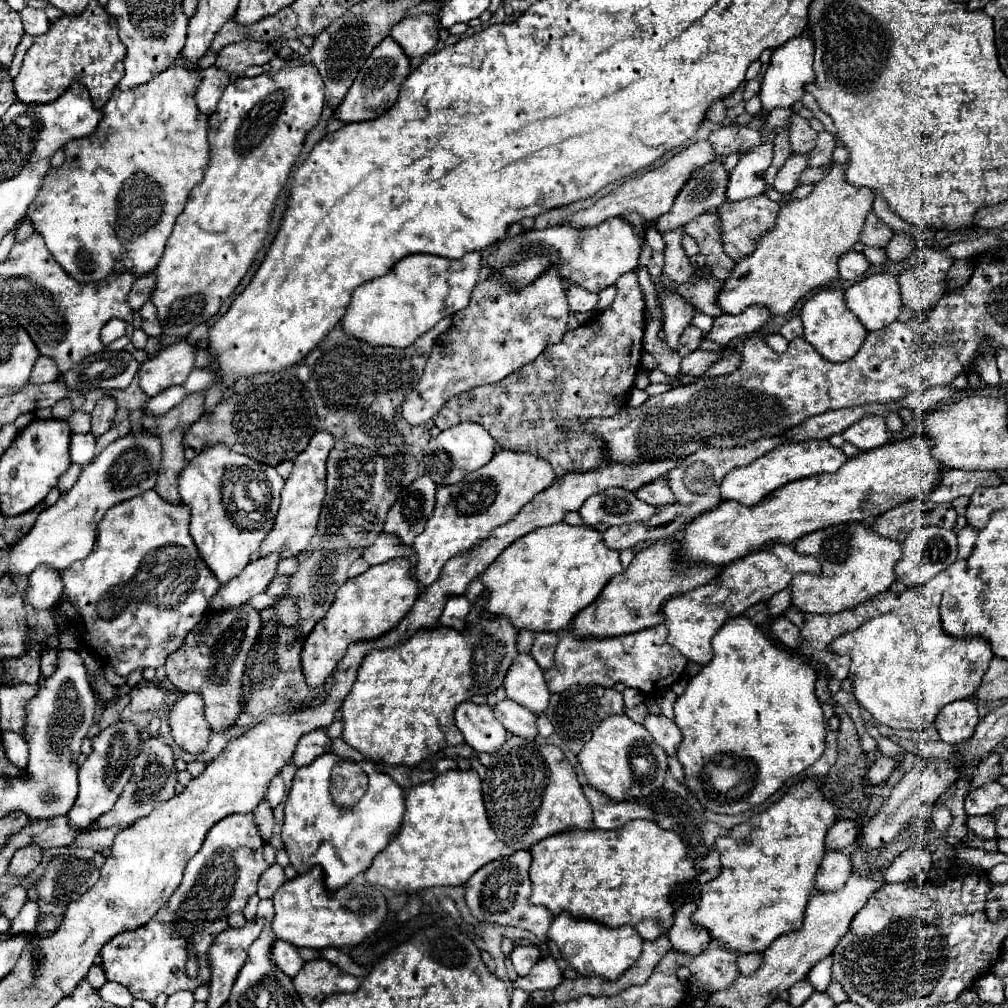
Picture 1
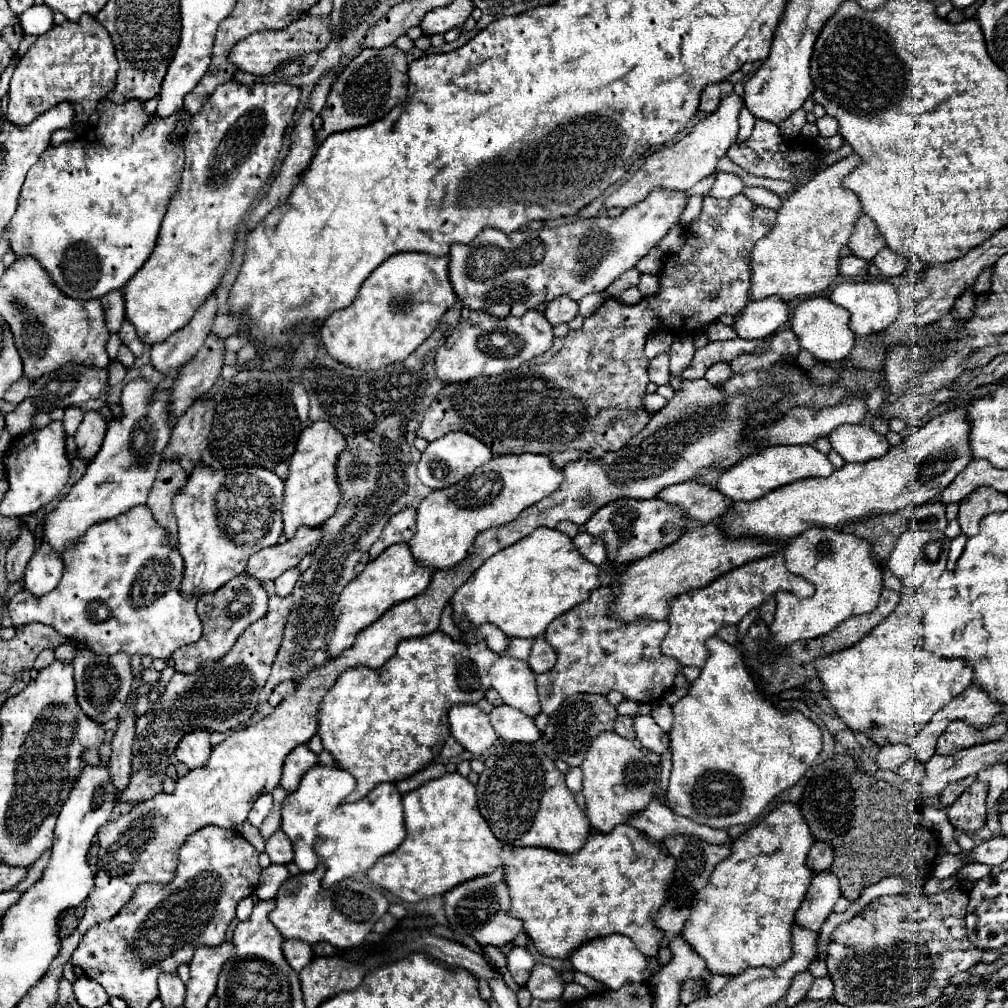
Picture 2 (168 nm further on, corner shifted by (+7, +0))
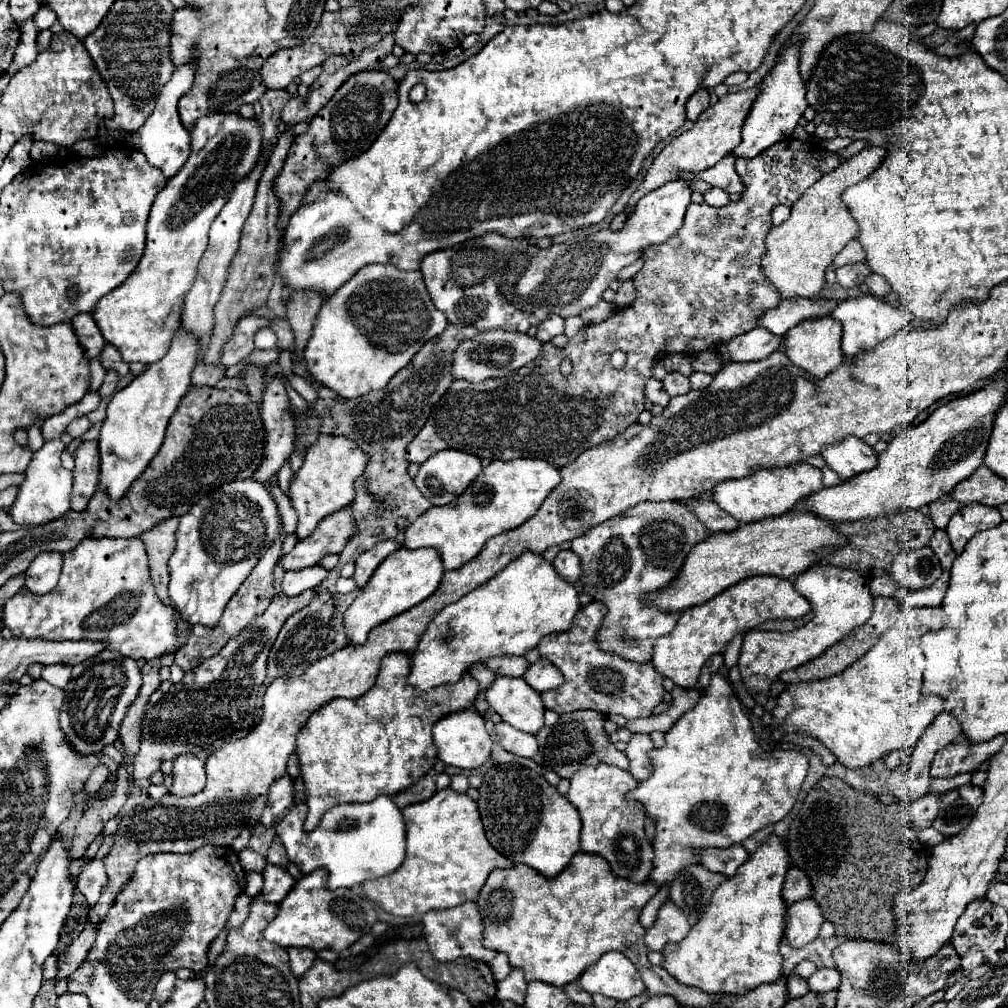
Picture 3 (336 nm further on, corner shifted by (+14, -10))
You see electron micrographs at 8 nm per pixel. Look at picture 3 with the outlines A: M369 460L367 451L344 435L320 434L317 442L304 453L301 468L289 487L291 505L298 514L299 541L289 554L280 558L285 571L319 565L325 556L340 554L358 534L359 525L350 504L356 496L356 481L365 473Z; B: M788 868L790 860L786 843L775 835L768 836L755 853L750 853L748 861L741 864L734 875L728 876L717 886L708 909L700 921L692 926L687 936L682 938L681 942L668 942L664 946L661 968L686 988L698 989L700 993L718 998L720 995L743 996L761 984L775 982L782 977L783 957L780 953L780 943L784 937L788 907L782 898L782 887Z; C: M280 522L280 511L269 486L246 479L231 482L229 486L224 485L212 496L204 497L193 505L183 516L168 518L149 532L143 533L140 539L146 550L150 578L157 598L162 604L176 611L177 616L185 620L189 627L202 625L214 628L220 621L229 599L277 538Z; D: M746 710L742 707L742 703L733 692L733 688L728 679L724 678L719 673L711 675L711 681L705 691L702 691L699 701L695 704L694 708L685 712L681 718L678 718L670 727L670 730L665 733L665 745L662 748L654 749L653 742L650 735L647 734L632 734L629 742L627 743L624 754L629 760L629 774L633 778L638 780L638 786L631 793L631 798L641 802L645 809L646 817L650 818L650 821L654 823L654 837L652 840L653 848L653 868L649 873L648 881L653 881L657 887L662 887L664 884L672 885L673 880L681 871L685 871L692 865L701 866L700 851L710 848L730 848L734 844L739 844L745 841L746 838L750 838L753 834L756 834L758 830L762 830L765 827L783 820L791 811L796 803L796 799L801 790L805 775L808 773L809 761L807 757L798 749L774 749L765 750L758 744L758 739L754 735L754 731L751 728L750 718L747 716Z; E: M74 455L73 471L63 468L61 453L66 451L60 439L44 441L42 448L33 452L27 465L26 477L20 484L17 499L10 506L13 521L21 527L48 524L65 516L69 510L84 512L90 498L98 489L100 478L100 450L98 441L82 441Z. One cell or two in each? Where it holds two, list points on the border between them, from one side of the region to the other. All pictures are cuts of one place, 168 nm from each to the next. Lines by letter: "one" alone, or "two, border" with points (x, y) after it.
A: two, border (349, 506), (337, 509), (323, 517), (310, 534), (299, 540)
B: one
C: two, border (179, 517), (175, 533), (175, 546), (167, 562), (169, 571), (167, 593), (176, 610)
D: two, border (653, 748), (649, 752), (652, 770), (643, 781), (638, 782)
E: two, border (72, 471), (71, 490), (71, 508)

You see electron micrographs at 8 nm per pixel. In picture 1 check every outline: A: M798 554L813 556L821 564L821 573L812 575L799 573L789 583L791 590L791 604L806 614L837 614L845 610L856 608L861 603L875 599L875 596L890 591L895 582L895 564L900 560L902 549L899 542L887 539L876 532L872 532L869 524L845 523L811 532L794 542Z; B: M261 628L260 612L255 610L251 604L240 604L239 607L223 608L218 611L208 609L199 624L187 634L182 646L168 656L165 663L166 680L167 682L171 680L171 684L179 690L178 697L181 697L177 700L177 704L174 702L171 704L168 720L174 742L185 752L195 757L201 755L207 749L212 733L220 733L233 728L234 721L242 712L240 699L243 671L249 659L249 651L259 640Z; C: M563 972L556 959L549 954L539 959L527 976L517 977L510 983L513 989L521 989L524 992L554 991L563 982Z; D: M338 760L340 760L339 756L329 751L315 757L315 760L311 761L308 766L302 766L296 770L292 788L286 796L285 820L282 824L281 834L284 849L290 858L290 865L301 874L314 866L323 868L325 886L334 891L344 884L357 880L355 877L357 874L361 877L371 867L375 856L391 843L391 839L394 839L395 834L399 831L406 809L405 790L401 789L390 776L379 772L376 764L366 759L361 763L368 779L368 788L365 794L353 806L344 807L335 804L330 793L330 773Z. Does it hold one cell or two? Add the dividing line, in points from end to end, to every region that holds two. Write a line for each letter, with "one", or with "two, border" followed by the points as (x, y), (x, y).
A: one
B: two, border (179, 694), (193, 691), (202, 698), (203, 715), (212, 732)
C: one
D: one

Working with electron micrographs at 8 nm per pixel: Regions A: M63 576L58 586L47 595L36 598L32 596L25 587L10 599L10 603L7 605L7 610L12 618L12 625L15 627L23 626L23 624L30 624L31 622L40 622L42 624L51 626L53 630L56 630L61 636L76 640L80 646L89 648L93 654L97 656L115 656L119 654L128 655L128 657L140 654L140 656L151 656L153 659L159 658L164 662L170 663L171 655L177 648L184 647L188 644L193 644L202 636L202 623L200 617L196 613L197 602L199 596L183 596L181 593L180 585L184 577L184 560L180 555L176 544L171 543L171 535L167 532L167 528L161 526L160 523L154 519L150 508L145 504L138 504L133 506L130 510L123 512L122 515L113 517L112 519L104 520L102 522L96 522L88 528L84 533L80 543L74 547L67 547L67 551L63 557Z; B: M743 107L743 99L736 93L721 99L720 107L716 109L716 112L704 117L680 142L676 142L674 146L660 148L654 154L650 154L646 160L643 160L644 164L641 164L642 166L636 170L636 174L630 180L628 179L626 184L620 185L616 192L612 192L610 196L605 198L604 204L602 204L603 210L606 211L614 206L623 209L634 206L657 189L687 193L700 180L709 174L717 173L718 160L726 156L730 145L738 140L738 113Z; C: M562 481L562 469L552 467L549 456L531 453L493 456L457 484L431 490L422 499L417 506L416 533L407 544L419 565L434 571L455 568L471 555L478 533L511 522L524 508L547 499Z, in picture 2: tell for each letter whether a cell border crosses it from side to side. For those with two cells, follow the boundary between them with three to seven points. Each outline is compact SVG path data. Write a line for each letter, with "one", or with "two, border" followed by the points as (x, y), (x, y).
A: one
B: one
C: one

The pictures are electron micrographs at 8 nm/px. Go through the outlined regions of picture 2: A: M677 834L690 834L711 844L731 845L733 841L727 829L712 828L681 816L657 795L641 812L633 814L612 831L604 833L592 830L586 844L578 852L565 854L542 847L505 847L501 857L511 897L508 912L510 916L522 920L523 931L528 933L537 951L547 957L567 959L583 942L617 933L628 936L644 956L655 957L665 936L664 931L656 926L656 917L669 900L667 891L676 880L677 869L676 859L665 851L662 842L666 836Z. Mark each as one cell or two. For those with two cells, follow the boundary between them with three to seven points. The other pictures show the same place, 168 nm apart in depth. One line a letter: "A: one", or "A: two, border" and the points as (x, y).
A: two, border (625, 822), (641, 829), (654, 840), (661, 842)

